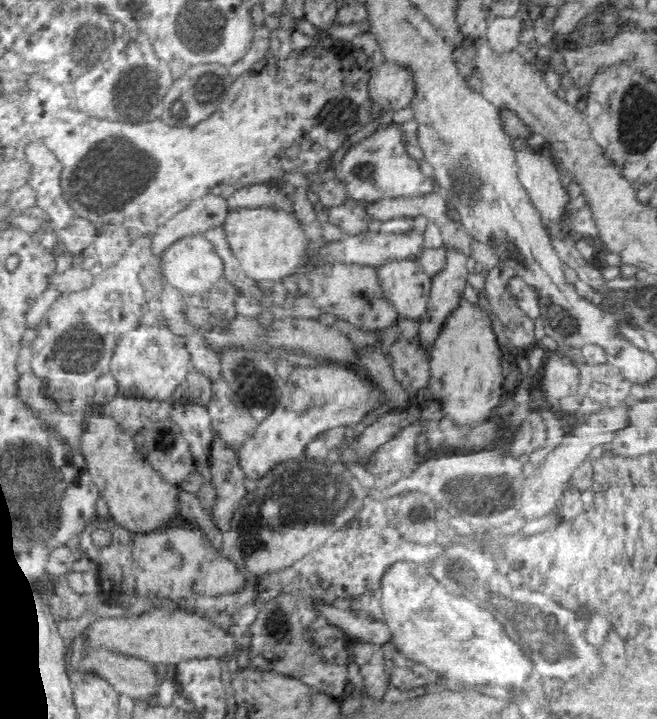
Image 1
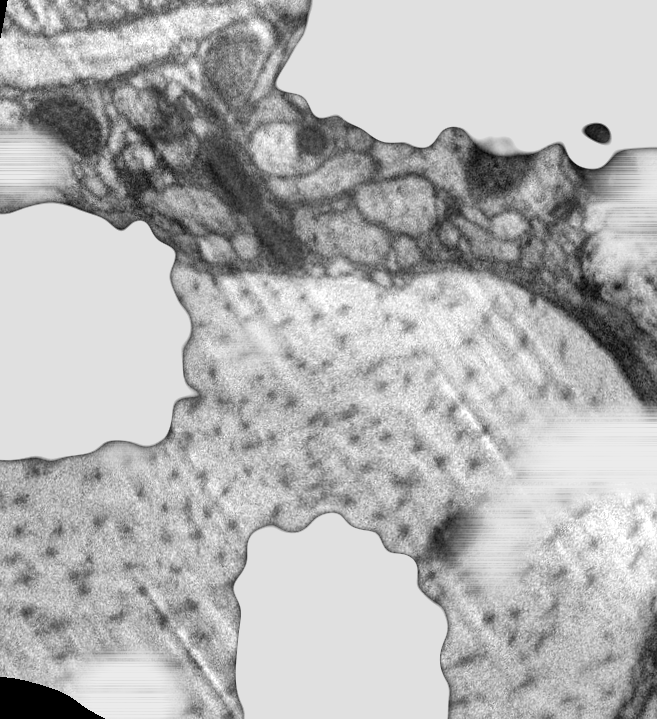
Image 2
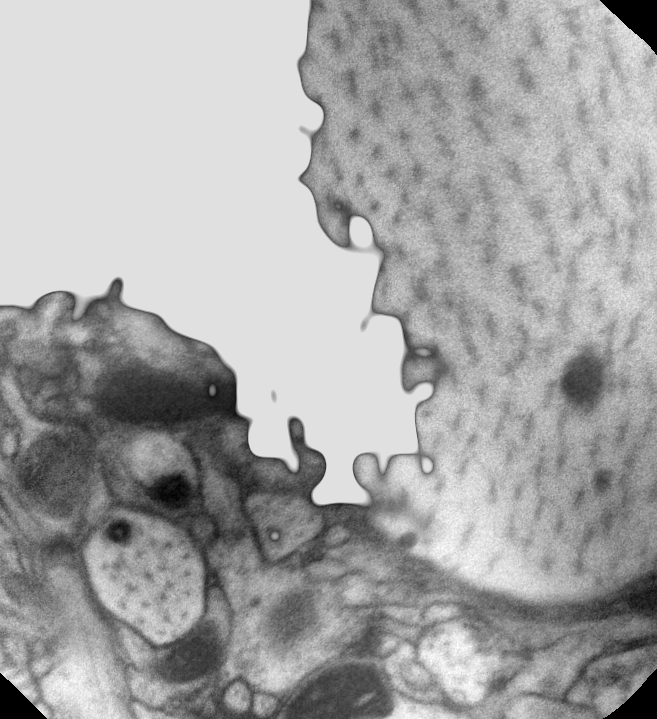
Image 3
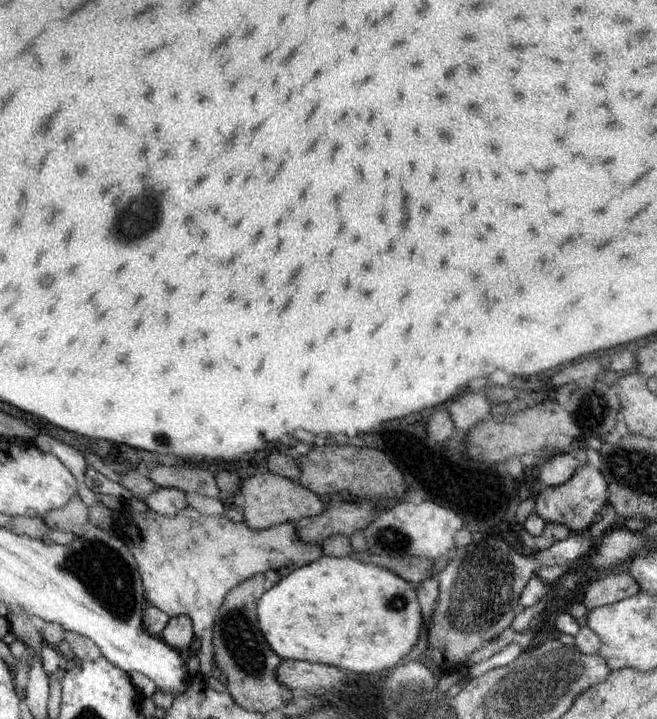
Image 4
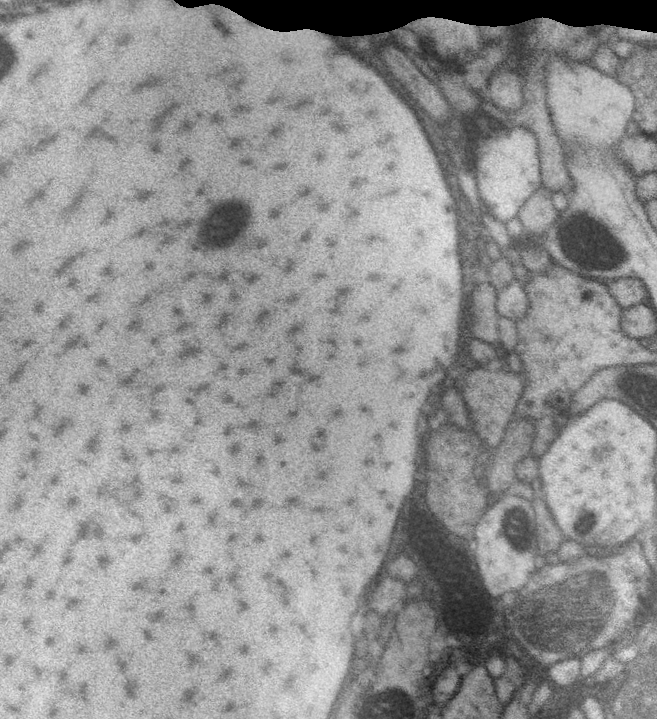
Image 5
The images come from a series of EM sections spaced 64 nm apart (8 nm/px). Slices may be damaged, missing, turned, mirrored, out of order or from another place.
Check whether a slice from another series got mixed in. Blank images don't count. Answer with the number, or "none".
1

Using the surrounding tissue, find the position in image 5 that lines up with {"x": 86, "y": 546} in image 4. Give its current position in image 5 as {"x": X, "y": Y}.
{"x": 563, "y": 219}

